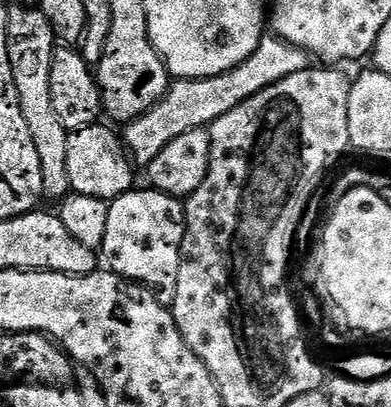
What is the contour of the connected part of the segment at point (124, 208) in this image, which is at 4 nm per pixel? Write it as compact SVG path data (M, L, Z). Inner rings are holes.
M134 188L128 194L119 196L109 203L107 216L107 236L103 236L103 244L99 251L112 273L121 278L128 278L134 284L140 284L161 296L171 296L175 292L175 284L179 280L179 260L181 245L185 235L185 207L170 194L160 194L152 188Z

